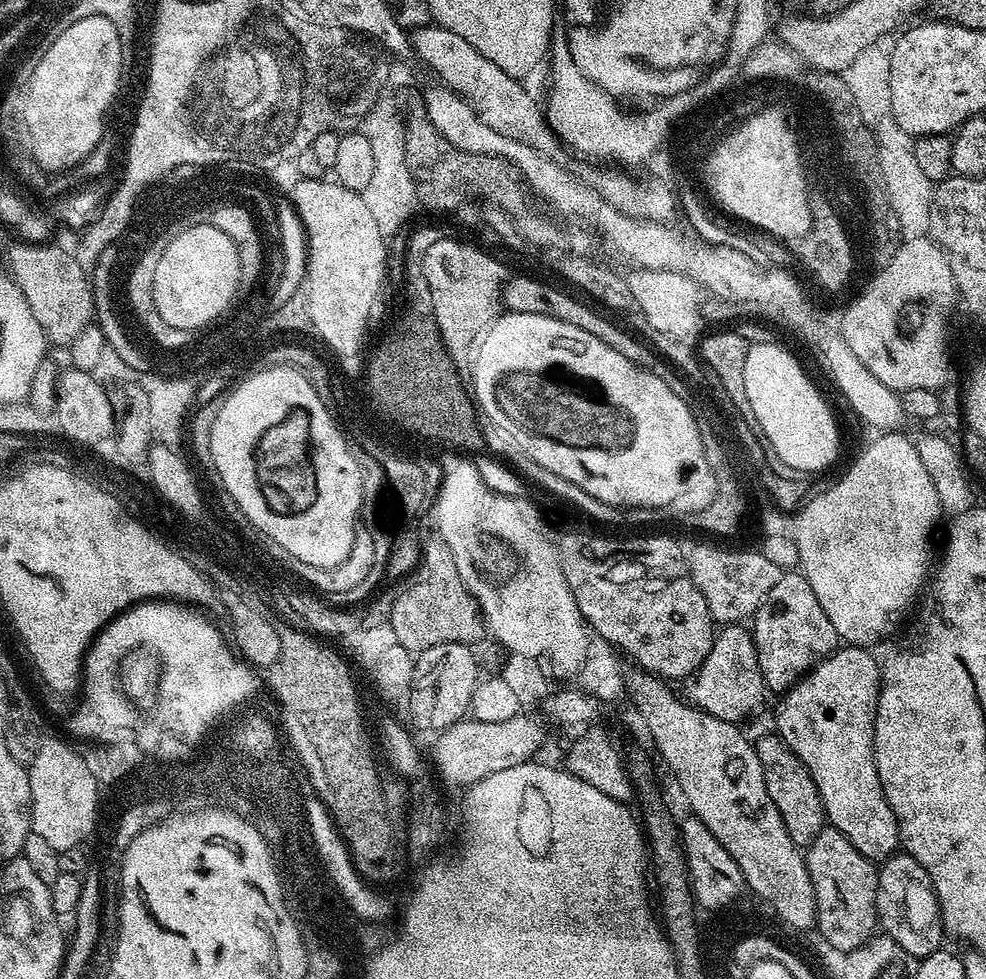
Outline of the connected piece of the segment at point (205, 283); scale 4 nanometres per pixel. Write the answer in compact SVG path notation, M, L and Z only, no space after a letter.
M194 225L178 234L170 246L166 246L154 275L153 298L160 315L159 323L165 329L181 334L193 331L196 324L212 321L212 316L228 305L228 296L232 296L234 290L232 278L235 273L232 240L222 231L210 225Z

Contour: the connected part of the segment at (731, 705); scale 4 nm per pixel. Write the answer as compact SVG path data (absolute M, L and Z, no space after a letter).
M741 623L723 625L713 637L710 654L685 686L689 703L723 721L742 724L758 711L768 691L757 664L757 648L751 631Z

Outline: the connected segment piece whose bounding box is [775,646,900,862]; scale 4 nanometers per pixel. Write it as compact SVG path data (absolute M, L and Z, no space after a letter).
M840 646L835 652L823 660L813 664L811 672L800 677L787 692L779 697L780 705L776 708L776 728L775 731L784 739L786 746L802 758L806 770L810 770L810 778L814 778L814 786L818 786L818 794L824 803L824 814L827 823L833 828L837 828L857 850L864 855L867 860L873 862L883 862L897 851L900 842L900 831L898 822L894 818L894 810L890 810L890 802L886 802L886 794L882 790L882 782L878 778L878 766L874 762L874 722L876 721L876 707L878 706L878 694L880 693L880 665L881 661L872 657L873 653L867 648L855 646Z

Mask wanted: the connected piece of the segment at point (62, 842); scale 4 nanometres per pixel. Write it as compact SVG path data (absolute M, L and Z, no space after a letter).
M48 744L38 750L27 770L32 799L32 831L42 834L42 838L55 849L76 843L88 832L93 806L93 782L84 771L84 765L60 744Z

